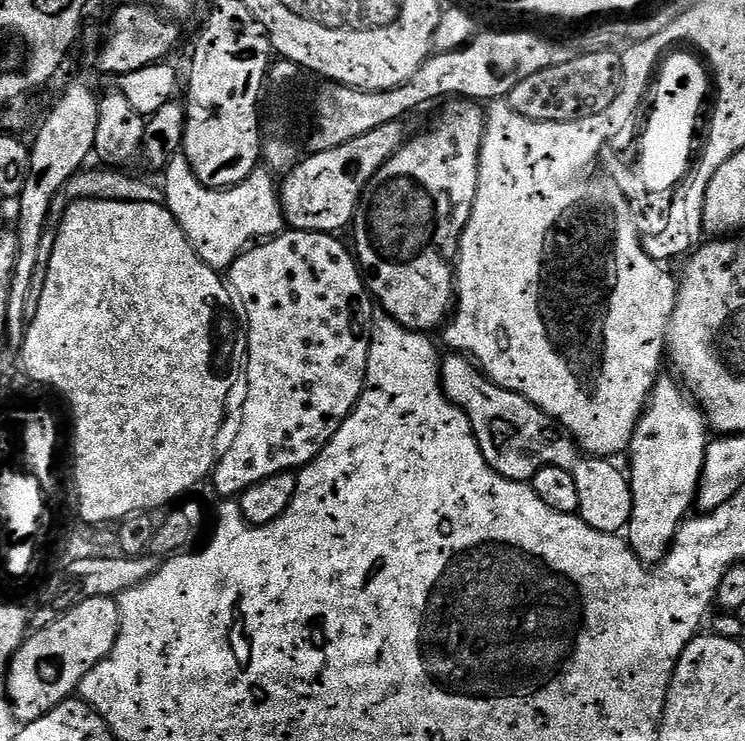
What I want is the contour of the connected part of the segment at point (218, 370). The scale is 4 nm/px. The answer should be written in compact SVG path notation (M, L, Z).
M235 295L208 304L208 376L224 384L224 408L220 408L220 424L216 424L216 437L231 438L240 429L240 413L248 393L248 329L242 315L242 305Z

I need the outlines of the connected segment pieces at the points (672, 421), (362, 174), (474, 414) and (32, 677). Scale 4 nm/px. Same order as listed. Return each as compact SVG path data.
M667 374L661 375L652 388L648 407L640 416L632 435L630 451L626 459L632 463L630 483L632 486L632 513L628 519L626 539L634 555L645 566L659 565L668 549L672 547L680 525L689 519L696 502L696 492L700 489L700 479L704 469L706 450L710 443L710 425L693 397L682 387L679 379L671 380Z
M395 120L370 130L370 134L362 134L362 138L354 138L354 142L346 142L346 146L305 155L278 188L285 225L297 232L343 233L343 228L345 231L355 221L360 198L374 174L404 145L404 126Z
M463 354L445 355L440 365L440 386L444 397L466 414L488 465L507 480L531 482L534 474L546 466L579 473L582 452L577 441L525 396L489 380L469 357Z
M113 597L86 598L68 612L49 619L45 628L36 628L12 656L8 666L6 699L21 725L42 718L54 706L79 689L82 678L114 650L120 629L120 606Z

